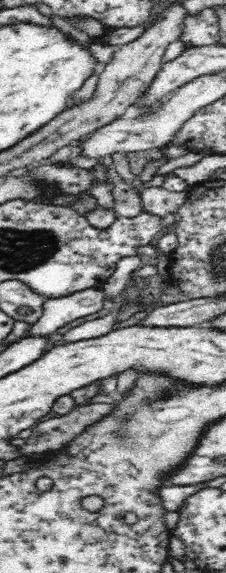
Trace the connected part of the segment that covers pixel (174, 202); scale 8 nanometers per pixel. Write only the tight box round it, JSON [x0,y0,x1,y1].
[140,186,191,217]

